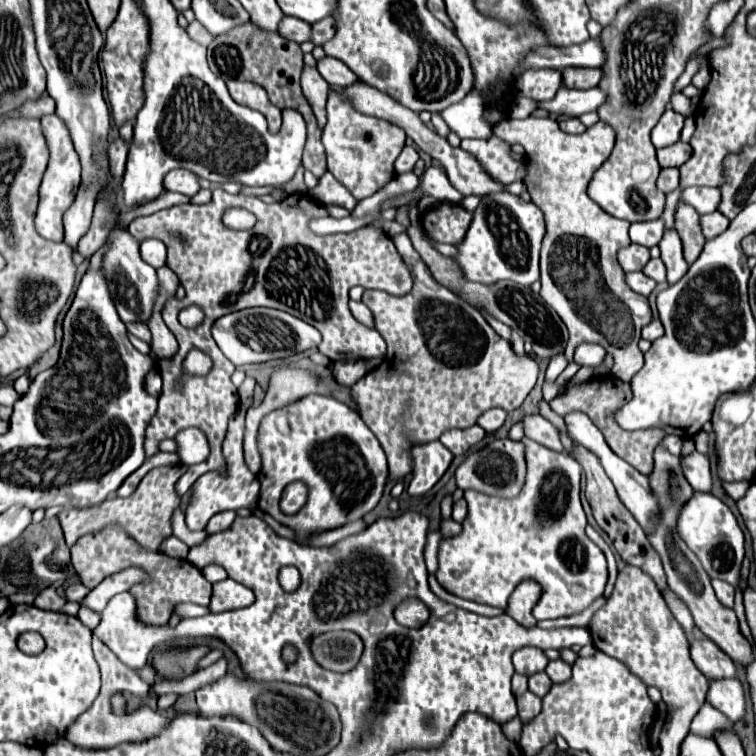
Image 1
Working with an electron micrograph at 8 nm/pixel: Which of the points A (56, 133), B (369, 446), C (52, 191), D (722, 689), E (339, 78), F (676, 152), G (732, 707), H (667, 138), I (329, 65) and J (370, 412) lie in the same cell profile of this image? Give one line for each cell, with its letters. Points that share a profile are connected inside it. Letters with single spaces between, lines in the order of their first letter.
A C
B
D G
E I
F
H
J

